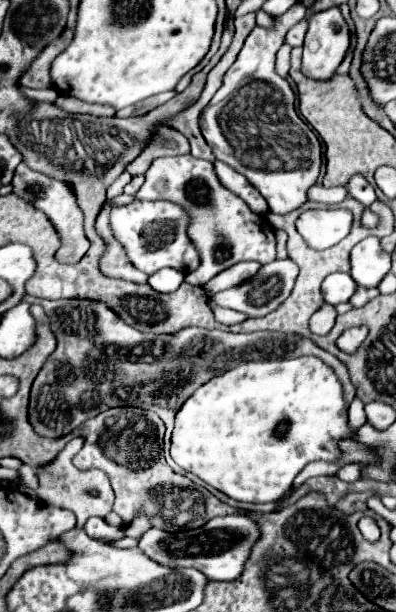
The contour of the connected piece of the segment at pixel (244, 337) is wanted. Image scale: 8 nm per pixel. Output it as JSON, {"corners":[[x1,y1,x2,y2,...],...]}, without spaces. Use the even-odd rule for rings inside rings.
{"corners":[[36,300,40,304,50,322,52,332,56,334,58,348,48,358,40,374,36,376,32,390,30,390,30,408,28,408,28,420,36,434,40,436,64,436,76,428,80,428,88,418,94,418,96,414,114,408,114,406,136,406,142,410,156,412,164,424,166,434,170,436,170,430,174,428,174,416,180,410,180,406,186,402,188,396,194,394,202,384,206,384,210,378,214,378,218,372,226,372,230,368,236,368,242,362,248,360,276,360,276,358,296,358,296,356,318,356,328,366,336,370,336,376,340,378,344,386,344,396,348,402,352,402,356,390,352,380,348,378,348,368,344,362,340,362,330,352,316,346,310,338,300,334,284,334,284,332,250,332,250,334,230,334,222,330,204,330,204,328,186,328,182,332,176,332,176,336,154,336,138,332,136,328,128,326,122,318,116,316,104,302,92,300,92,306,70,306,70,300]]}

